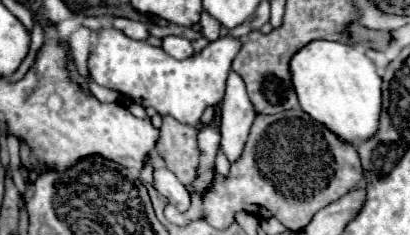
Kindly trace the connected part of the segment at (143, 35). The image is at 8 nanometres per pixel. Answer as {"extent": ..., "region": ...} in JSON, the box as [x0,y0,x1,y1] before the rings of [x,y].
{"extent":[113,18,149,40],"region":[[[113,18],[113,26],[133,40],[147,40],[149,38],[149,28],[143,22],[135,22],[135,20],[127,20],[127,18]]]}

